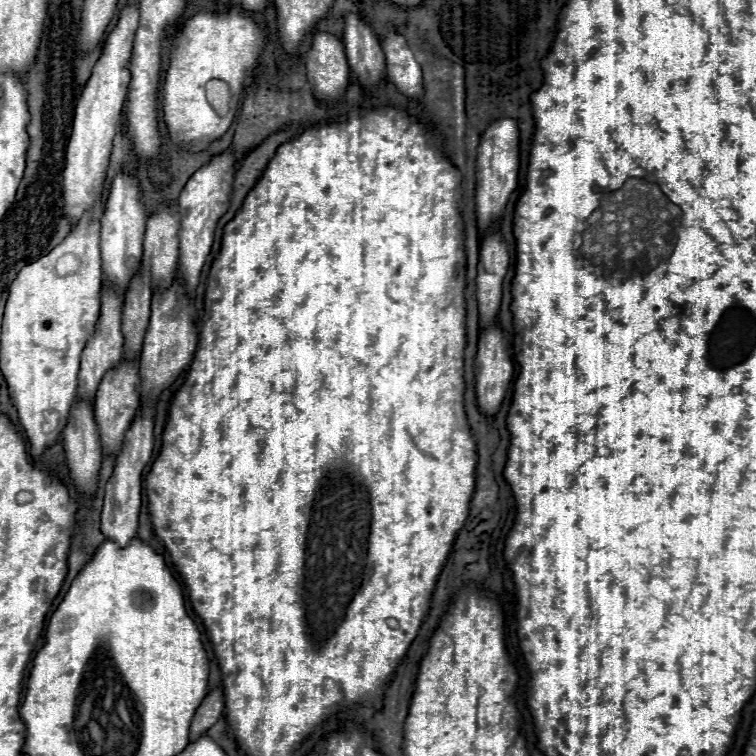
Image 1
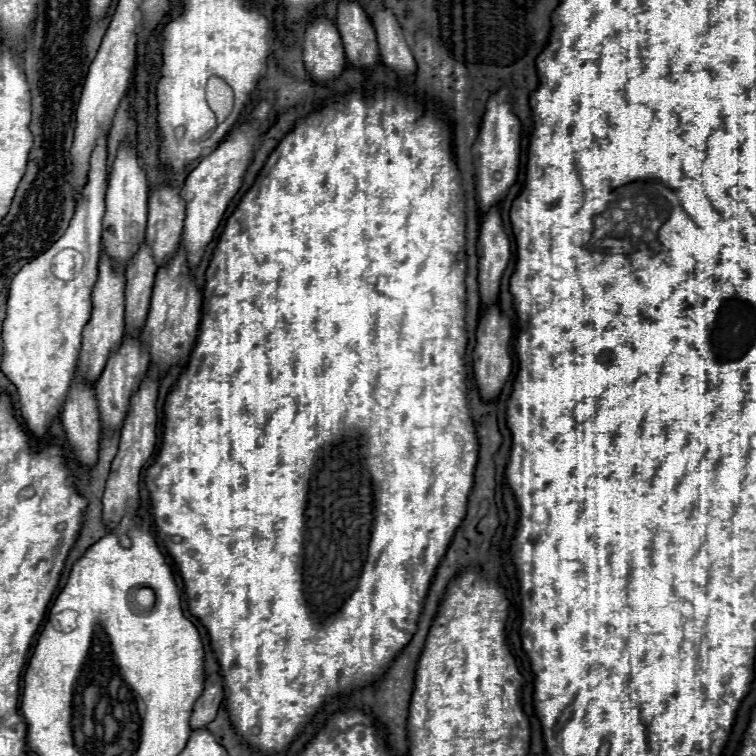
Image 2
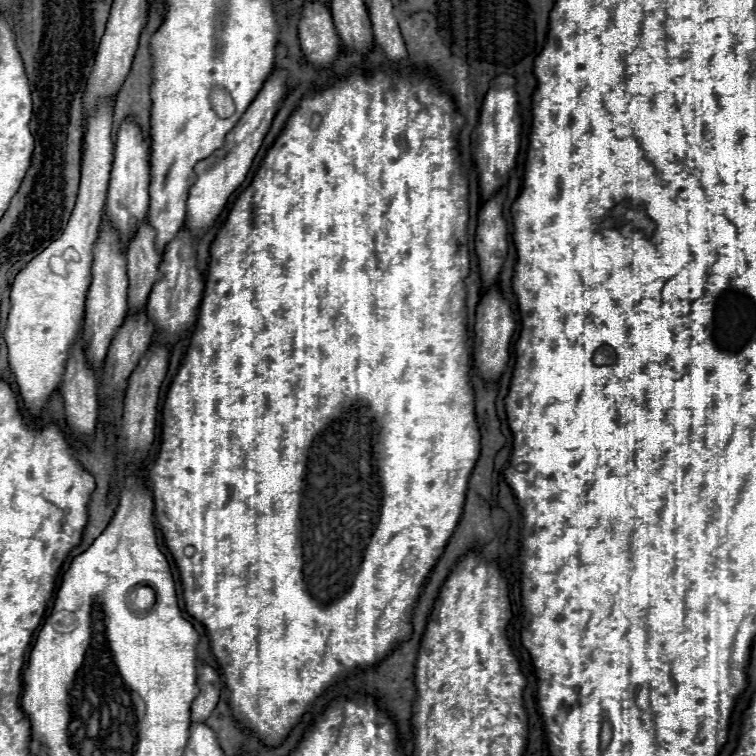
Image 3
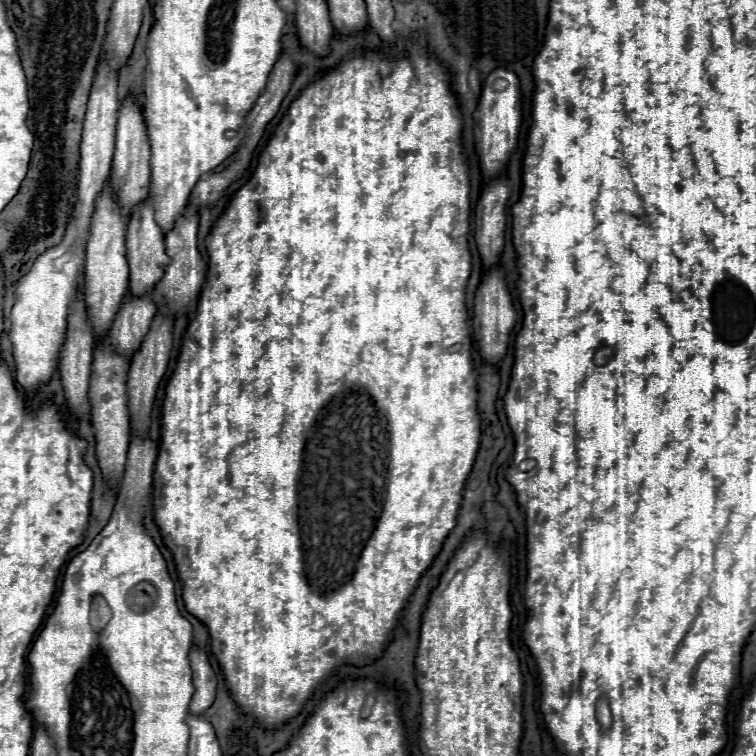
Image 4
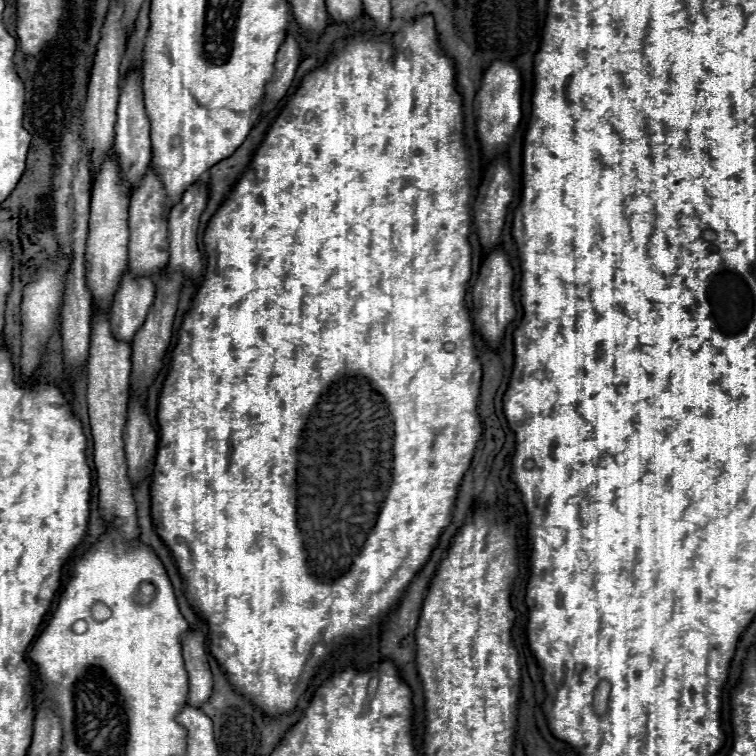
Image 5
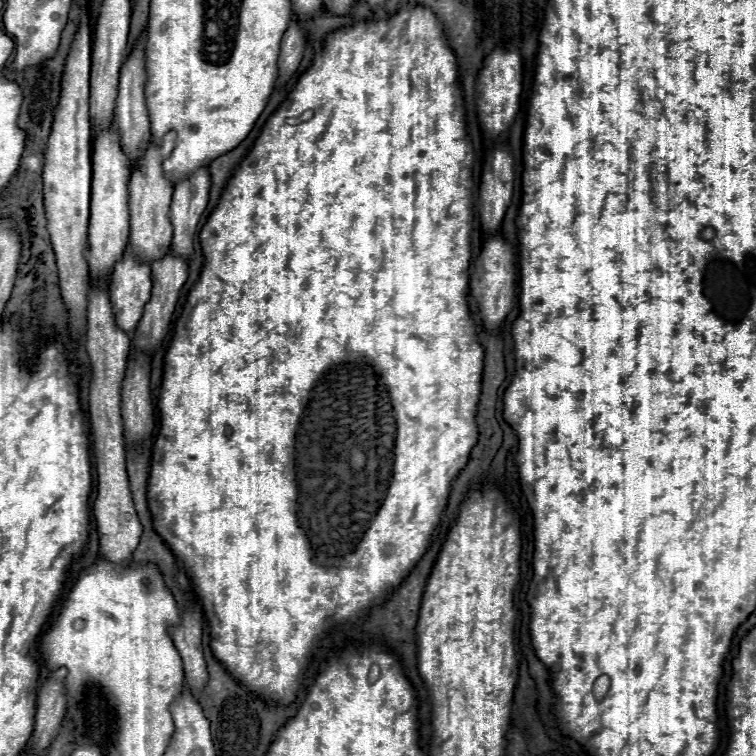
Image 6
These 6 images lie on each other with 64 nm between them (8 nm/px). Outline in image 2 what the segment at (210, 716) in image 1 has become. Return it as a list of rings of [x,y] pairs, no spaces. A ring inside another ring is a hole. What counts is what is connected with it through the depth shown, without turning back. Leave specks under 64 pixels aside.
[[[212,674],[206,678],[204,682],[204,692],[198,698],[198,702],[194,704],[194,712],[190,718],[190,726],[194,728],[206,728],[210,724],[210,720],[214,720],[220,704],[224,700],[222,694],[222,676]]]

